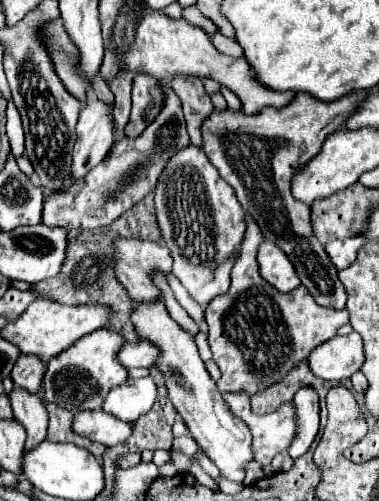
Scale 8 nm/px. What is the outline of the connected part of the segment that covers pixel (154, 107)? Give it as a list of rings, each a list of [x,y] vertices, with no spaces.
[[[137,74],[137,78],[133,78],[133,106],[125,134],[129,138],[139,136],[163,110],[163,104],[165,92],[161,88],[161,82],[149,74]]]

